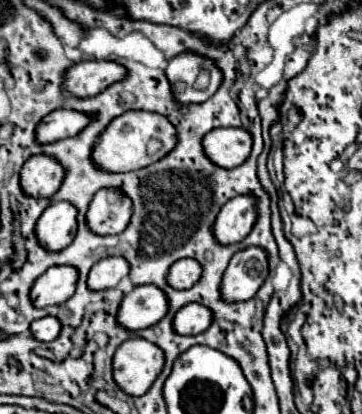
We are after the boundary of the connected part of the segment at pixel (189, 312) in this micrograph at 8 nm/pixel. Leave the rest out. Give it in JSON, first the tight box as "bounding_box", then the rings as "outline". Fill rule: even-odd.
{"bounding_box":[175,303,213,335],"outline":[[[201,303],[185,305],[175,315],[175,331],[183,335],[203,333],[211,323],[213,323],[213,311]]]}

